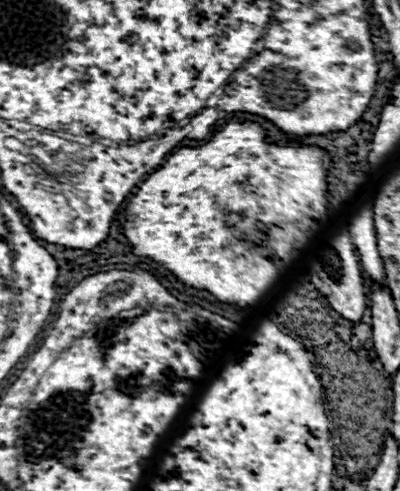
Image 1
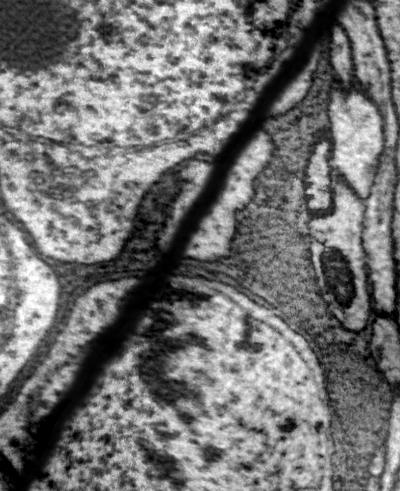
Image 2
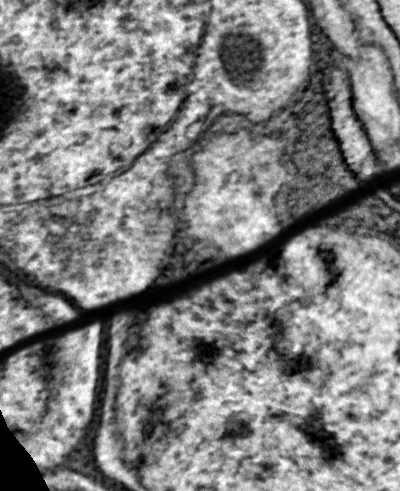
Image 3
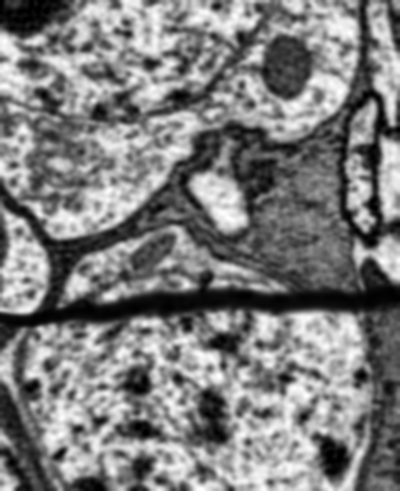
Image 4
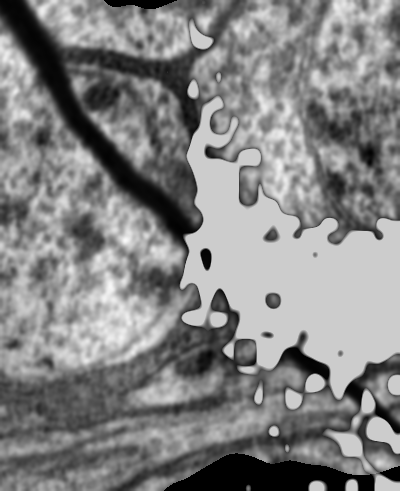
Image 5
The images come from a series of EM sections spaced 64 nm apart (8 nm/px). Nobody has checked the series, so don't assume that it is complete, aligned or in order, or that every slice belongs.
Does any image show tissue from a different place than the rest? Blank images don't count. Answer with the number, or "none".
none

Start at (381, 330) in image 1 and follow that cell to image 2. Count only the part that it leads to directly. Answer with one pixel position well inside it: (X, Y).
(387, 346)

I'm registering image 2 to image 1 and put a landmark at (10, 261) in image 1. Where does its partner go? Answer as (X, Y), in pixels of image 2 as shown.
(14, 273)

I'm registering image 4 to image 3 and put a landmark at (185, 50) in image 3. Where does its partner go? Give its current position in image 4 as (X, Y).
(236, 35)

